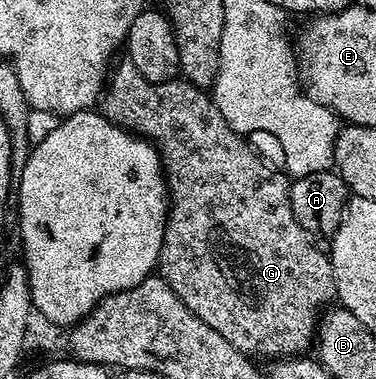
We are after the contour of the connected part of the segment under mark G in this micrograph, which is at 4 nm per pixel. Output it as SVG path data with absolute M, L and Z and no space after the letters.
M128 62L117 68L118 65L109 73L100 111L127 132L150 141L162 160L162 174L166 177L166 229L157 275L168 282L180 302L200 322L228 338L236 350L255 357L267 356L270 362L301 357L305 353L302 351L315 343L320 313L331 303L330 299L335 299L336 293L329 255L314 245L317 243L296 222L296 214L292 214L291 181L287 173L273 172L250 149L246 141L249 139L224 122L220 110L203 89L181 78L148 82Z

